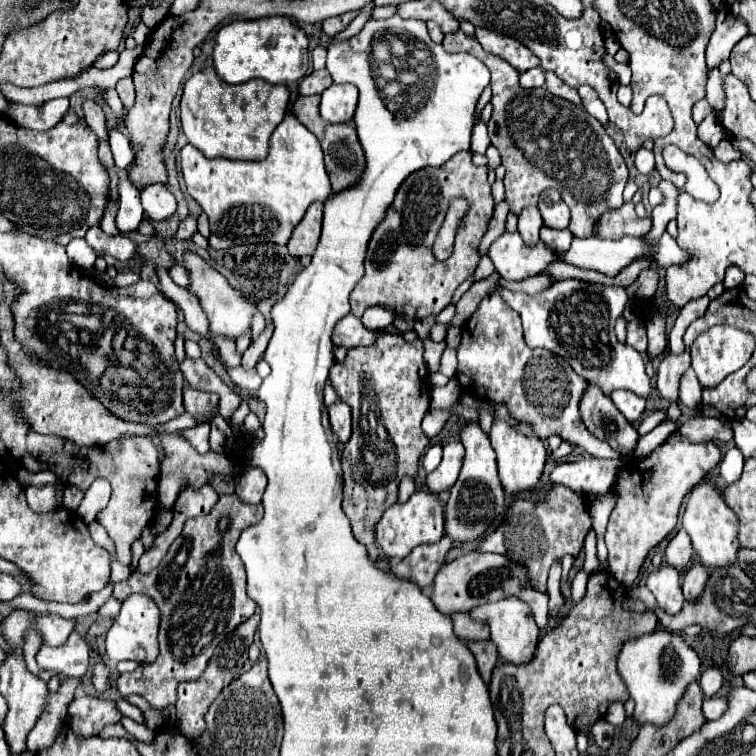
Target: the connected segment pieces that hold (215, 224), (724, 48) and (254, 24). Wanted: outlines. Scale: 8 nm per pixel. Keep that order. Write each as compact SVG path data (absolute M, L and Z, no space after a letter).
M287 112L271 136L269 156L259 162L205 158L195 146L181 150L183 178L187 192L209 216L209 248L227 250L239 244L273 242L287 244L293 228L301 222L311 202L325 202L331 194L329 176L323 164L323 150L317 138Z
M721 8L717 12L717 28L707 46L707 70L719 68L719 64L729 58L733 46L747 34L749 28L745 26L745 22L741 22L741 18L733 18L729 10Z
M271 16L261 20L235 20L219 28L215 36L215 70L227 84L243 84L251 78L261 78L271 84L299 82L309 64L307 32L285 16Z

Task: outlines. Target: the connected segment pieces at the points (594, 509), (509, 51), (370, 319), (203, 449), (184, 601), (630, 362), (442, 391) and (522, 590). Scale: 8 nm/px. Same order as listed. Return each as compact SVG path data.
M609 492L605 496L599 496L593 506L589 508L591 514L591 522L593 522L593 530L597 534L597 548L599 548L599 560L601 560L601 570L607 570L607 548L603 542L603 534L605 534L605 526L609 520L609 514L615 506L615 494Z
M475 28L475 36L483 46L483 50L507 60L519 72L531 70L541 64L539 58L515 38L509 38L505 34L497 34L495 30L485 30L485 28Z
M373 306L371 310L367 310L363 316L361 316L361 322L367 330L385 330L393 324L393 318L395 314L387 312L383 306Z
M199 424L197 428L189 428L180 432L186 440L193 444L199 454L207 454L209 445L209 424Z
M221 494L209 514L185 522L181 536L169 546L169 552L153 572L141 574L137 570L125 582L115 584L113 596L119 602L139 592L151 596L161 610L159 656L153 664L141 664L135 672L121 674L117 680L121 696L139 694L157 710L175 704L177 684L197 680L221 638L255 614L257 606L245 592L245 568L241 558L237 558L235 544L239 534L247 526L261 522L261 518L263 506L245 504L237 494Z
M557 280L543 292L529 296L525 292L499 292L523 320L525 340L531 348L545 348L569 362L569 366L587 382L597 384L605 394L625 388L643 398L651 392L651 380L645 374L643 356L629 344L621 344L613 332L615 320L627 306L627 290L621 286L601 286L581 280Z
M451 378L447 386L435 386L433 388L433 392L431 392L431 408L447 410L457 402L459 394L461 394L461 388L459 388L457 380Z
M469 552L461 558L445 564L437 572L437 578L433 580L431 600L441 614L449 616L453 612L469 612L471 608L475 608L479 604L497 602L497 600L507 598L507 596L517 596L517 598L521 598L529 604L531 614L533 614L539 630L543 632L545 626L547 626L547 600L549 600L549 596L543 594L543 592L533 590L529 586L529 580L527 580L525 572L527 570L523 566L511 562L507 556Z

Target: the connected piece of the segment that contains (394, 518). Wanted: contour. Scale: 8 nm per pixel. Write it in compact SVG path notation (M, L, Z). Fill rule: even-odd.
M415 492L405 504L393 504L381 518L375 528L377 544L381 546L385 558L401 560L405 558L415 546L437 542L443 536L443 506L435 494L429 492Z

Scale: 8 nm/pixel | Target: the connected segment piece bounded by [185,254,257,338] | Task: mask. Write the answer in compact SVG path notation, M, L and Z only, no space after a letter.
M187 254L185 264L187 264L189 278L191 278L189 290L199 298L203 310L207 312L207 318L211 322L211 332L215 332L219 336L231 336L231 338L237 338L243 332L247 332L251 328L251 316L253 316L253 312L257 312L257 304L251 302L249 298L245 298L239 290L231 288L227 284L227 280L219 272L215 272L211 266L207 266L201 256Z

